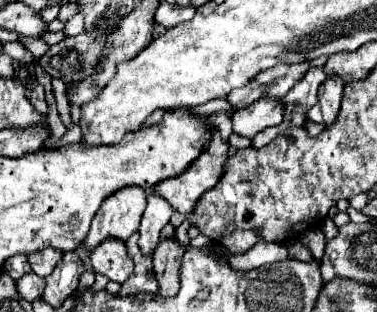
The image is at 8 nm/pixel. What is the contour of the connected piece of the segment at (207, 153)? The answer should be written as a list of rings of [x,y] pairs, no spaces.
[[[213,131],[209,145],[201,151],[201,155],[181,175],[157,183],[157,193],[163,195],[177,211],[193,211],[201,195],[217,185],[223,173],[227,151],[229,145],[221,139],[221,133]]]

